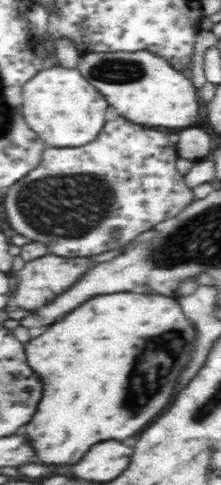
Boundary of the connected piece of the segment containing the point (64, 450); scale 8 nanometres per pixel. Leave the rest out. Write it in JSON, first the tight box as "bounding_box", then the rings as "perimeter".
{"bounding_box":[25,289,196,464],"perimeter":[[[138,289],[95,294],[67,314],[65,320],[55,322],[41,336],[33,338],[25,352],[29,366],[45,380],[45,396],[29,426],[39,458],[47,464],[77,462],[97,442],[123,440],[143,432],[174,401],[179,370],[194,349],[196,333],[176,297],[143,294]]]}

